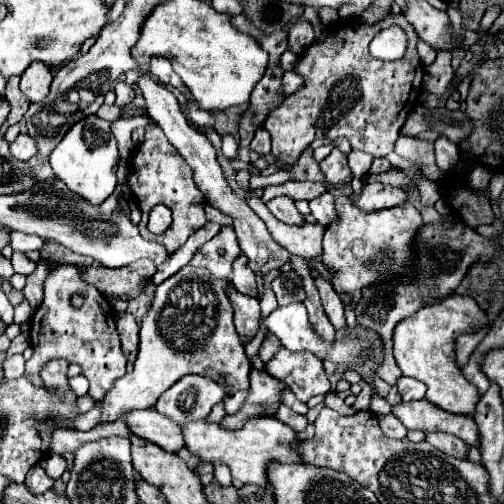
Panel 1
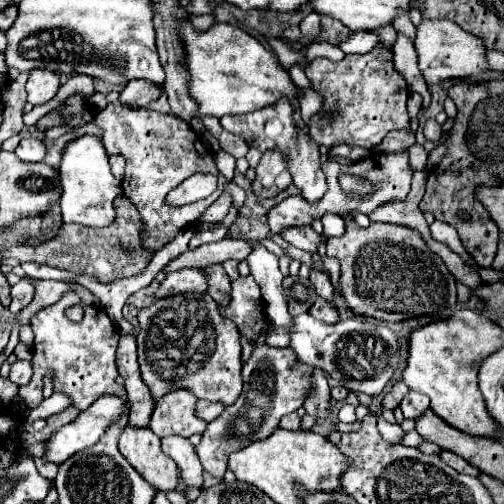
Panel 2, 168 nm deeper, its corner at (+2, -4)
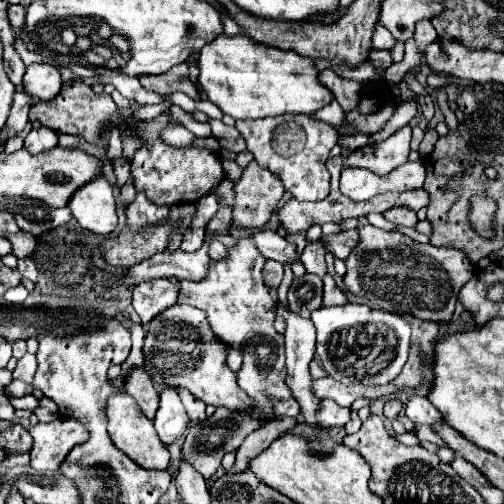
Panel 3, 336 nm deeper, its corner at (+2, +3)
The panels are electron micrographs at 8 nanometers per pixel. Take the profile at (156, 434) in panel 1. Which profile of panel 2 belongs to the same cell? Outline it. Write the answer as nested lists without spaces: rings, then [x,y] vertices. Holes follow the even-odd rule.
[[[181,436],[163,438],[163,454],[171,456],[179,466],[179,478],[187,488],[203,488],[203,468],[193,450],[193,444]]]

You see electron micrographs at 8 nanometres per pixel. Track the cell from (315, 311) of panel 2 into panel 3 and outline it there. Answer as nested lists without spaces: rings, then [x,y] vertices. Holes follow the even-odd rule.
[[[327,275],[323,279],[323,283],[325,283],[325,287],[323,287],[323,306],[329,307],[347,303],[345,293],[335,285],[335,281],[331,279],[331,275]]]

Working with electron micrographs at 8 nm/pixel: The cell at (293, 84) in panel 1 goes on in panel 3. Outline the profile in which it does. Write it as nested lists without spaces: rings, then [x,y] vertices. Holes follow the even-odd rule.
[[[333,97],[331,103],[325,105],[323,109],[319,109],[319,111],[315,111],[313,117],[319,119],[319,121],[325,121],[325,123],[329,125],[333,125],[333,127],[337,127],[337,125],[341,125],[341,121],[343,121],[343,109],[341,109],[341,105],[339,105],[339,103],[335,101],[335,97]]]

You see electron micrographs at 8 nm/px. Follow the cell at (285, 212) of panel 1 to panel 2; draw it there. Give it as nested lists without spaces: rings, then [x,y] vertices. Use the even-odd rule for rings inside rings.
[[[303,226],[303,228],[289,228],[283,232],[283,238],[301,248],[301,250],[307,250],[307,252],[317,252],[319,244],[325,244],[327,242],[327,236],[319,236],[311,226]]]

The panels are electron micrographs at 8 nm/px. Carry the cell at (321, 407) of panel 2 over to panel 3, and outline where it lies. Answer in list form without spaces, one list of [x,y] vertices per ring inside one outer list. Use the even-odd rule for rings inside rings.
[[[321,399],[319,409],[317,409],[317,421],[321,423],[321,427],[335,427],[335,425],[345,425],[349,421],[351,409],[339,407],[335,401],[331,399]]]

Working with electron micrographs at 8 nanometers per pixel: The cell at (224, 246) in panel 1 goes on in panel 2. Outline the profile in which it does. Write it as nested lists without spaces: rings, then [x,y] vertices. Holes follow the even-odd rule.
[[[183,268],[179,272],[169,272],[167,278],[161,282],[159,290],[153,294],[153,300],[161,300],[161,296],[175,296],[195,292],[201,294],[207,288],[205,274],[197,268]]]

